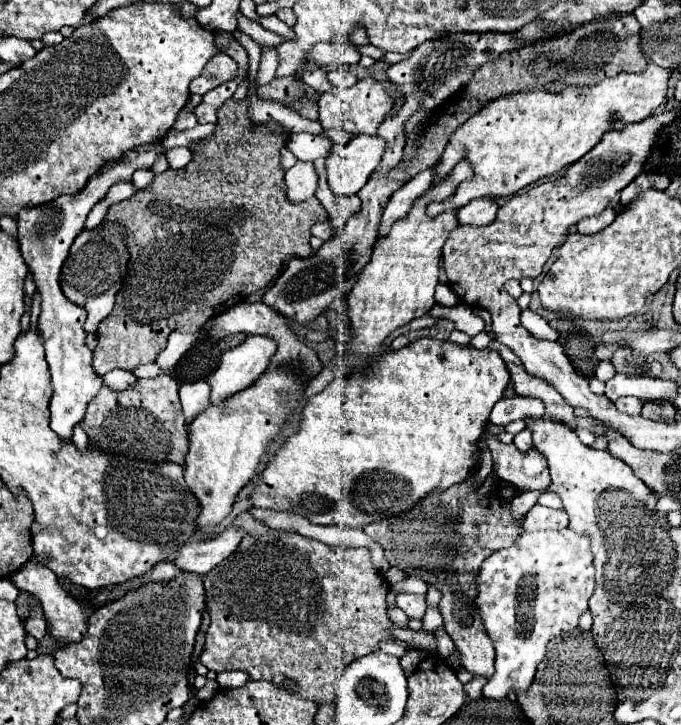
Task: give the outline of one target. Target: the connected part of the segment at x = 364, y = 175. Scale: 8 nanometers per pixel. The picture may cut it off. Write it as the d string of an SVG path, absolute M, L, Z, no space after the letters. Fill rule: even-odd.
M355 135L347 145L335 147L327 159L327 177L331 189L343 197L355 195L377 169L383 153L385 139L369 135Z

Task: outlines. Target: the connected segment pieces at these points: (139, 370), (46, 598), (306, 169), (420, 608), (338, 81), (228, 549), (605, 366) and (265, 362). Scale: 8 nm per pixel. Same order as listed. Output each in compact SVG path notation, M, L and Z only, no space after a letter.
M149 363L149 365L139 365L131 371L135 377L155 377L159 373L171 373L171 369L159 369L155 363Z
M25 563L25 567L21 567L19 571L13 573L11 581L21 589L21 591L27 591L27 593L35 593L39 599L41 599L41 605L43 605L43 611L45 611L45 619L47 619L47 629L51 633L51 637L63 647L63 645L69 645L69 643L75 643L83 637L83 631L87 629L87 621L89 621L89 615L93 613L93 607L77 601L71 593L67 593L55 573L43 565L33 565L33 563Z
M299 161L295 167L285 171L287 181L287 195L291 201L307 201L315 195L317 189L317 175L315 167L309 161Z
M401 593L401 595L397 595L397 605L411 619L423 619L425 617L425 609L427 609L425 595L407 595L407 593Z
M335 69L335 71L327 73L327 77L337 87L351 87L353 83L357 83L357 77L351 71L347 71L347 69Z
M229 525L215 539L189 541L183 547L179 547L173 563L183 571L205 575L237 549L243 535L245 533L241 529L235 529L233 525Z
M601 361L601 363L599 363L599 367L597 367L595 377L597 377L599 381L607 383L613 375L615 375L615 367L613 366L613 363L611 363L611 361Z
M249 335L241 345L237 345L231 351L225 351L217 371L207 377L207 383L211 385L211 403L219 405L229 395L249 387L253 383L253 379L257 379L269 367L275 351L277 351L277 343L271 337L263 337L263 335Z

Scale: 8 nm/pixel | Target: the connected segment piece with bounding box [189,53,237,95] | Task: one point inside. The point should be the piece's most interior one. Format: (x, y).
(221, 68)

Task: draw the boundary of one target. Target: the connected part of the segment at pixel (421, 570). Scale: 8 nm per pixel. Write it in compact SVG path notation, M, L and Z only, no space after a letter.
M477 451L475 467L459 485L445 491L431 491L427 499L421 499L421 503L415 503L409 511L393 519L369 523L363 531L383 547L385 559L391 567L419 577L443 593L439 609L445 619L445 629L461 653L461 665L473 675L491 677L495 671L495 651L475 603L477 571L489 555L513 545L523 535L525 517L515 519L511 513L511 499L501 497L499 491L479 495L481 483L477 479L477 471L481 467L481 459L483 453Z

